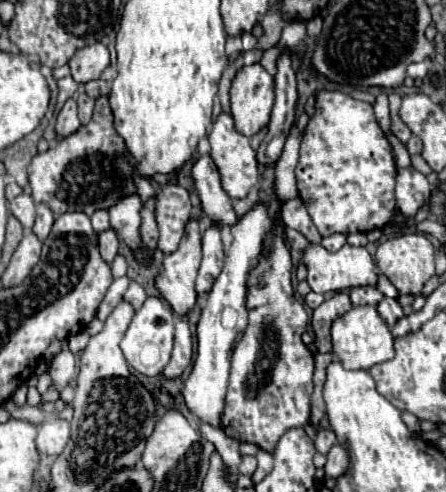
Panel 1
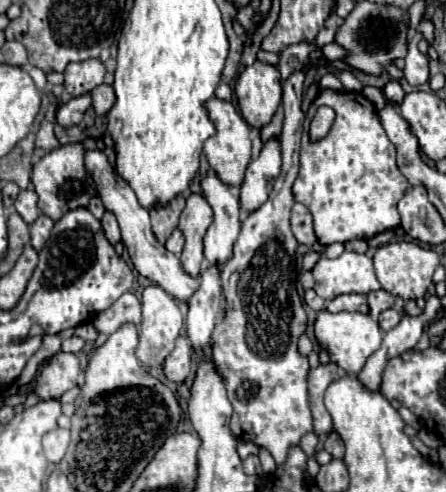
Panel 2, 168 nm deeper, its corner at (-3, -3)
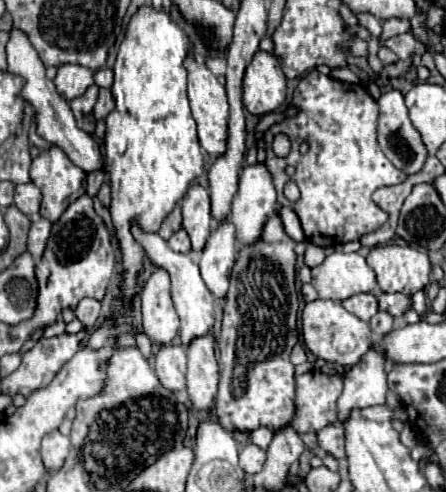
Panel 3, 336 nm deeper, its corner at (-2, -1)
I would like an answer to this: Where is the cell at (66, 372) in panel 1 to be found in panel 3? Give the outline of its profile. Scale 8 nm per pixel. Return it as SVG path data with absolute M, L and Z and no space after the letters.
M81 329L79 333L75 335L69 335L69 333L63 333L63 335L57 335L57 337L41 337L33 349L25 351L21 355L21 365L19 369L15 369L11 375L3 377L1 379L1 393L3 395L17 395L21 393L23 397L29 397L33 391L37 389L43 389L51 383L51 379L57 375L59 367L63 367L63 363L67 363L67 359L71 359L71 355L75 355L75 351L79 349L79 343L83 341L83 337L87 337L87 329Z

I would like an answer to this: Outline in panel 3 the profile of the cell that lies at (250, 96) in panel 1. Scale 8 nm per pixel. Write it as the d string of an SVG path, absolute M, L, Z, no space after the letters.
M257 51L243 79L243 105L253 115L277 111L285 105L287 79L273 53Z

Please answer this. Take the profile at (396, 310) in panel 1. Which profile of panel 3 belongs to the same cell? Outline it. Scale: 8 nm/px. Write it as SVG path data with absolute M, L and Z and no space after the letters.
M379 311L379 313L369 321L369 325L371 325L373 335L375 335L375 337L381 337L381 335L385 335L385 333L389 333L389 331L393 329L393 317L391 317L389 313L385 313L385 311Z

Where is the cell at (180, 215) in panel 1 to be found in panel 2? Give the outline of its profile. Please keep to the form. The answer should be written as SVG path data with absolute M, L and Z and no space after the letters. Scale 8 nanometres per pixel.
M176 229L176 231L168 237L168 241L166 241L166 249L168 249L170 253L178 255L178 253L182 251L182 247L184 247L184 235L182 235L182 231Z

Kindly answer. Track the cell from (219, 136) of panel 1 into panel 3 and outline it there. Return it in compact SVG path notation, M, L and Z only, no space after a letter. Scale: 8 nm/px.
M193 55L185 57L183 67L187 69L187 85L189 85L189 101L191 101L191 113L197 123L199 131L199 143L201 147L213 155L219 157L225 151L225 141L227 141L227 121L229 121L229 103L227 103L227 93L225 87L219 85L217 77L207 69L205 63L197 61Z

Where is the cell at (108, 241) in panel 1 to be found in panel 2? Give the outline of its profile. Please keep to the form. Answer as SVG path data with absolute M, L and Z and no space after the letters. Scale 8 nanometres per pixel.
M104 213L104 217L102 217L102 229L104 229L104 235L106 235L106 239L112 243L112 245L116 245L122 237L120 237L120 229L118 229L118 223L116 223L116 217L112 215L112 213Z

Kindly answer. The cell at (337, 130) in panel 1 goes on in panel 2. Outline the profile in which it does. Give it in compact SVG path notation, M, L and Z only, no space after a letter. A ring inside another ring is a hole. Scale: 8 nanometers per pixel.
M324 89L306 113L302 145L300 145L300 173L292 187L294 199L306 205L314 217L314 231L318 241L322 245L330 245L336 241L346 243L350 239L372 239L382 231L396 229L400 225L400 215L396 205L408 187L410 183L406 181L406 177L400 173L396 165L396 147L386 137L376 107L362 93L346 93L346 91L338 93L332 89ZM320 105L332 107L336 111L336 119L324 139L312 141L308 135L308 125Z

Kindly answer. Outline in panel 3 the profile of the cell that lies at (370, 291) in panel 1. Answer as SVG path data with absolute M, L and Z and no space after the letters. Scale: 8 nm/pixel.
M381 293L379 295L379 307L387 313L391 313L393 317L401 317L403 313L407 313L411 309L411 297L403 295L403 293Z

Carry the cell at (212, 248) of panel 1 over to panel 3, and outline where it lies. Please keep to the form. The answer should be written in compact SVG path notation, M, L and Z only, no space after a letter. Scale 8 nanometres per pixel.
M205 335L187 349L187 395L195 411L209 411L217 395L219 369L213 347L213 335Z

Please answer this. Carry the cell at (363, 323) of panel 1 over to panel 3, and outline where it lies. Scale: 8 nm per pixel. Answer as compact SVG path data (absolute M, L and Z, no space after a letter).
M315 299L315 301L307 303L303 313L301 313L301 329L303 329L305 347L313 355L317 355L317 357L321 357L325 361L341 363L345 367L355 365L371 349L371 343L373 343L369 323L365 323L359 317L345 311L343 305L337 303L337 301Z

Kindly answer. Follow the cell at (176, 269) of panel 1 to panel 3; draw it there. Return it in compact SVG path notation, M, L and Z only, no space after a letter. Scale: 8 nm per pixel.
M191 185L181 201L183 209L183 229L191 237L191 245L195 251L203 249L209 237L211 225L211 205L209 205L209 191L201 185Z

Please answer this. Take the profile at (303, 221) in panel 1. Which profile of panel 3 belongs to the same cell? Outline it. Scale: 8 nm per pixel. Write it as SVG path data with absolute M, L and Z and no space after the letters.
M279 207L279 209L277 209L277 215L281 217L281 223L283 223L285 233L287 233L293 241L305 241L303 229L299 227L299 219L297 219L297 215L295 215L295 211L293 211L291 207Z

